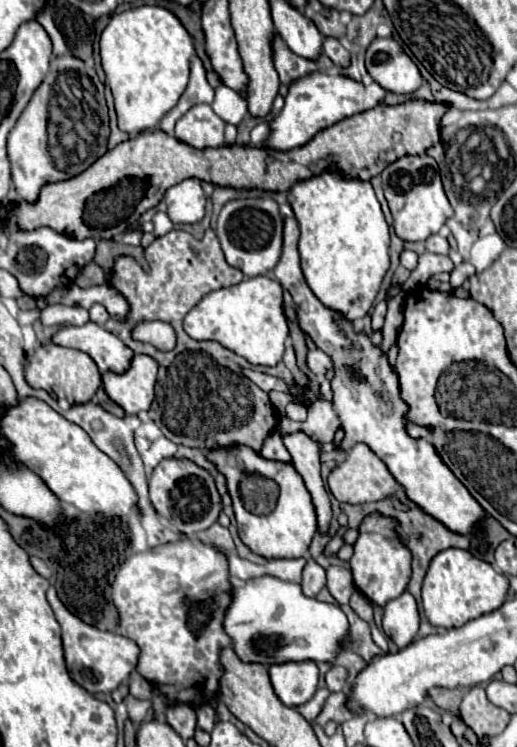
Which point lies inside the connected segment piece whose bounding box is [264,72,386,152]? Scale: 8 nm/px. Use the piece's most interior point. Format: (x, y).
(315, 101)

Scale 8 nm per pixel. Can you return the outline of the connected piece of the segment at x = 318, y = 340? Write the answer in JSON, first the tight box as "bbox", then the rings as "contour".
{"bbox":[274,218,484,534],"contour":[[[286,218],[284,250],[278,266],[274,268],[274,276],[292,294],[292,300],[296,304],[298,326],[302,328],[302,332],[308,334],[314,340],[314,344],[332,358],[334,364],[332,400],[308,406],[308,416],[304,422],[294,422],[290,418],[284,418],[276,432],[280,436],[292,432],[304,432],[308,438],[314,438],[314,442],[326,444],[326,442],[334,442],[334,434],[342,428],[344,438],[338,444],[340,450],[348,452],[358,442],[368,444],[370,450],[374,450],[374,454],[388,466],[390,474],[398,480],[398,484],[402,484],[406,496],[412,502],[416,502],[424,512],[440,520],[452,532],[468,534],[472,526],[484,518],[482,506],[472,498],[466,486],[442,462],[442,458],[438,456],[438,452],[428,440],[408,436],[404,424],[406,402],[402,402],[400,396],[396,370],[388,364],[388,356],[380,350],[380,346],[374,346],[364,332],[356,332],[354,324],[348,318],[344,318],[344,314],[326,308],[308,288],[300,270],[298,238],[300,238],[300,230],[296,220]]]}

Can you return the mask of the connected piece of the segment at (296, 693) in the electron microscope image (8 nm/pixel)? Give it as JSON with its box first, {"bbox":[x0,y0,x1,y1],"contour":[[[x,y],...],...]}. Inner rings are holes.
{"bbox":[268,662,318,708],"contour":[[[314,662],[274,664],[268,672],[276,696],[290,708],[306,704],[318,688],[318,666]]]}

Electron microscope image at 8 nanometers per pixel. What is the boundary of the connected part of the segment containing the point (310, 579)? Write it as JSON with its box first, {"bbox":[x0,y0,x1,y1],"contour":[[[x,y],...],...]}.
{"bbox":[302,558,326,596],"contour":[[[306,558],[306,566],[302,570],[302,592],[306,596],[316,596],[326,586],[326,570],[312,558]]]}

